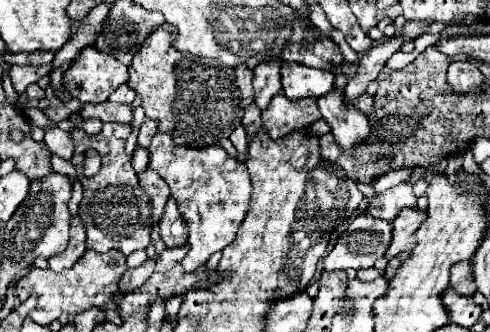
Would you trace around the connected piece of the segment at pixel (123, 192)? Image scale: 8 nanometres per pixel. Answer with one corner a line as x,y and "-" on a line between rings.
105,124
95,136
89,136
79,128
71,132
75,142
75,156
71,162
75,162
79,172
87,150
95,150
101,156
101,170
91,178
81,176
83,200
79,204
79,216
83,218
87,230
87,248
97,252
121,250
125,256
129,256
135,250
145,250
151,242
153,214
149,210
149,198
145,198
145,192
137,182
137,174
133,172
131,156
125,152
129,134
131,128
121,124

